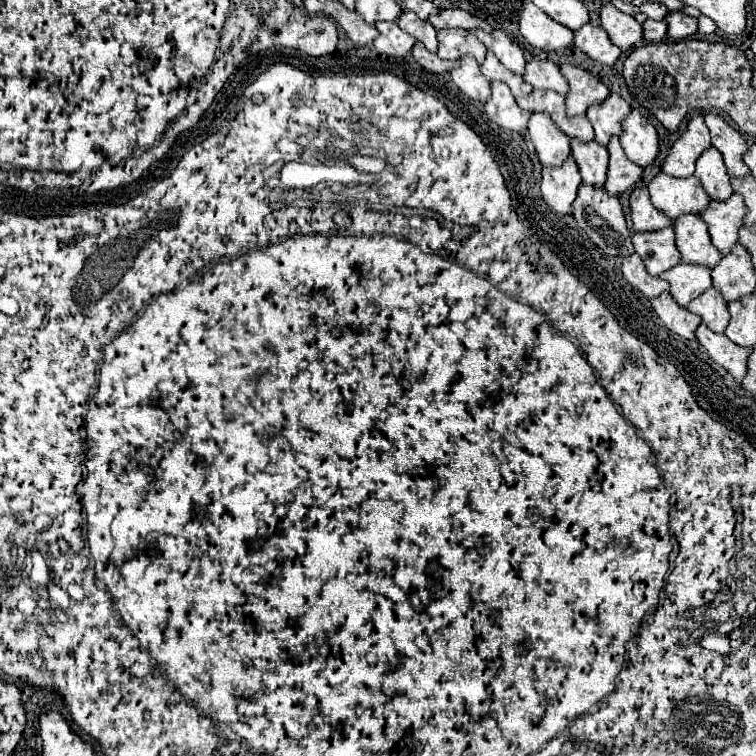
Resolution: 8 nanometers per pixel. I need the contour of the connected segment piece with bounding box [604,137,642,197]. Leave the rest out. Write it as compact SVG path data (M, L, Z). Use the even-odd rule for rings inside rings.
M612 137L612 141L608 143L608 151L610 151L610 163L604 189L608 195L618 197L626 189L630 189L636 181L640 181L642 169L626 157L618 137Z

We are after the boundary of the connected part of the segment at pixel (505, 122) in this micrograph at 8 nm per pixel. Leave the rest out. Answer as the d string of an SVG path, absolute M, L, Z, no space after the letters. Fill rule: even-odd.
M492 81L490 89L492 89L492 93L490 93L488 101L484 103L484 111L486 111L488 119L498 123L500 127L524 133L530 113L516 105L508 85L504 85L502 81Z

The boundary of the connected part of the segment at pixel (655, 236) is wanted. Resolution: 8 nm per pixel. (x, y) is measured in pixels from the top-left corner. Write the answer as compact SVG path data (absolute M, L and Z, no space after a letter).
M672 227L658 229L652 233L634 233L632 245L642 257L646 271L654 277L660 275L664 269L670 269L680 263L680 251L676 249Z

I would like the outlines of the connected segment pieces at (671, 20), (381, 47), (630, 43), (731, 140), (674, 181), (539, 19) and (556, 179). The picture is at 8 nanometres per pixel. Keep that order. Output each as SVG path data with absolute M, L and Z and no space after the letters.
M668 13L666 23L668 23L668 39L670 41L686 39L698 31L698 19L690 17L686 13Z
M380 21L376 23L376 29L378 29L378 37L374 39L374 49L378 53L384 53L384 55L394 55L394 57L404 57L406 53L412 51L412 45L414 45L414 37L404 33L396 23L392 21Z
M612 3L602 5L600 25L608 31L610 41L622 51L628 51L642 43L642 25L632 15L618 11Z
M704 113L704 121L706 121L706 127L710 129L712 145L724 157L724 163L726 163L728 173L730 175L736 175L736 177L748 175L750 169L742 161L742 155L748 149L748 143L742 137L742 133L738 133L734 127L730 127L728 121L724 121L716 113Z
M660 171L656 177L650 179L648 191L652 203L670 219L676 219L682 213L700 213L710 203L710 197L694 175L672 177Z
M524 3L518 13L518 27L524 41L542 51L564 51L572 45L572 31L550 19L532 3Z
M572 155L560 167L544 167L542 169L542 195L546 203L560 215L572 211L572 203L576 199L576 189L582 177L576 169L576 161Z

